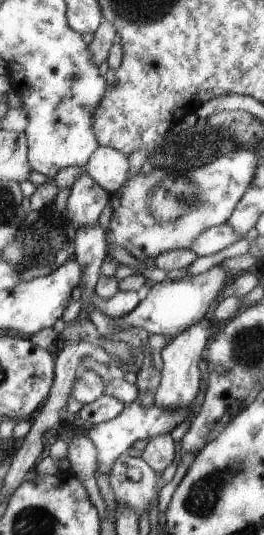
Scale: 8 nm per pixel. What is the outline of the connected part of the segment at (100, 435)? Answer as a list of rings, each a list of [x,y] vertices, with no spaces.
[[[137,399],[131,401],[124,406],[124,409],[117,416],[108,421],[92,425],[88,431],[87,437],[93,442],[98,452],[97,470],[103,474],[109,474],[115,458],[126,454],[133,441],[149,439],[161,433],[170,433],[187,416],[189,416],[189,409],[187,407],[168,411],[157,406],[154,402],[152,405],[144,407],[141,403],[138,403]]]

